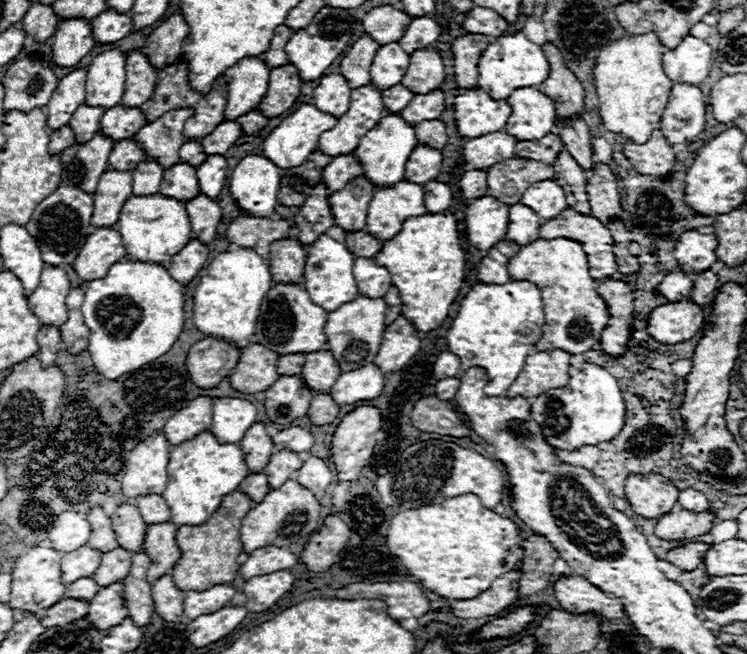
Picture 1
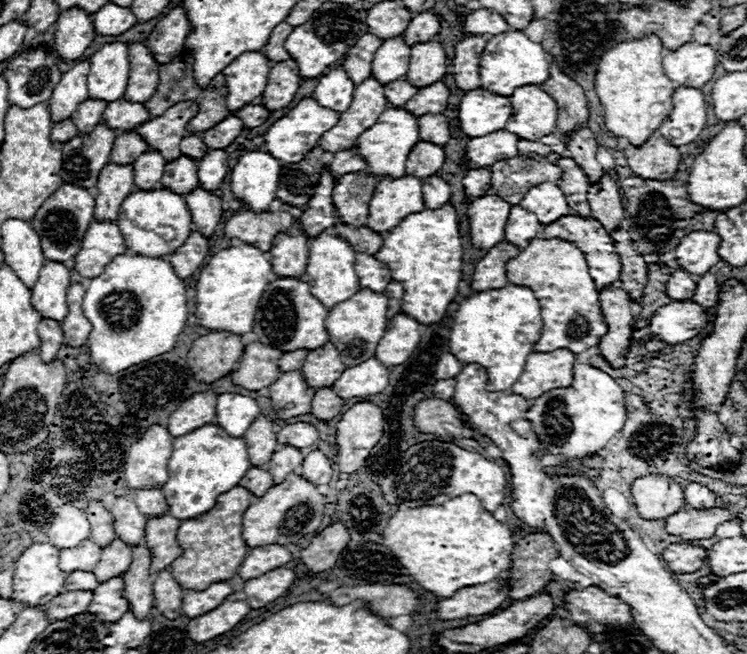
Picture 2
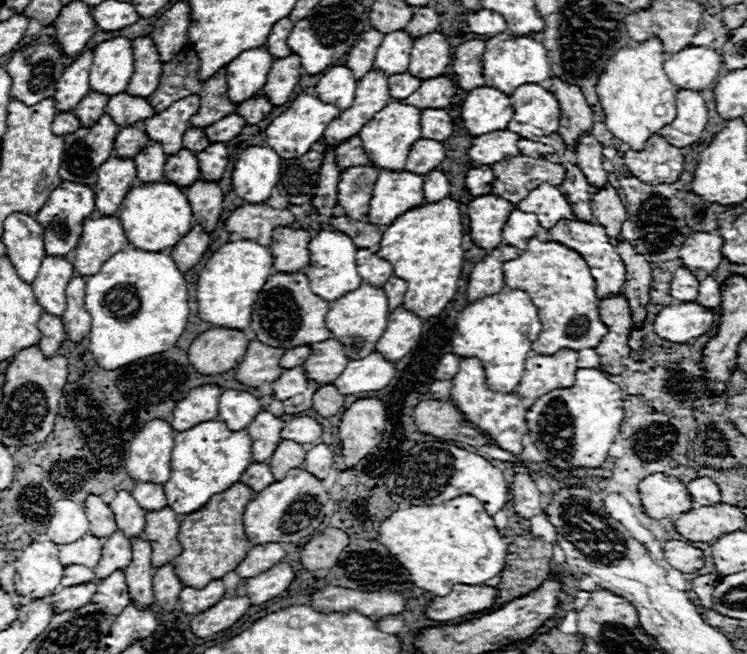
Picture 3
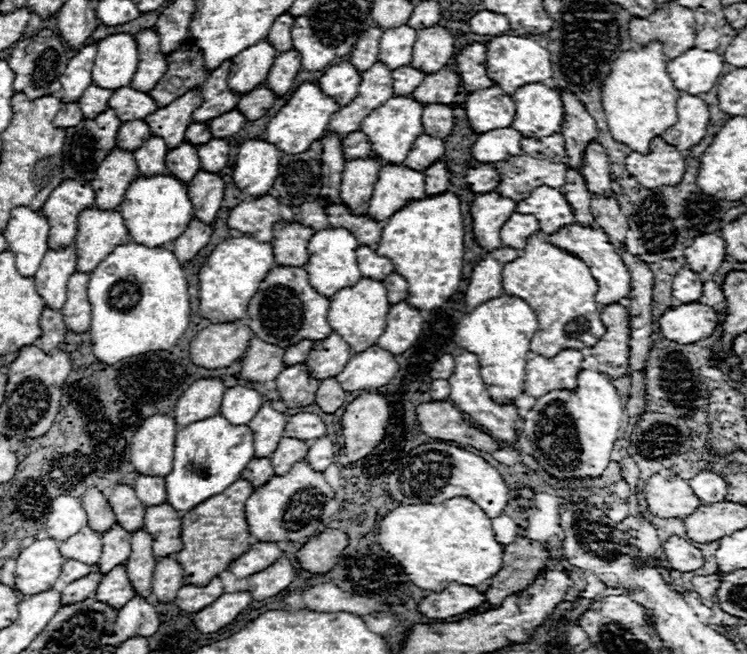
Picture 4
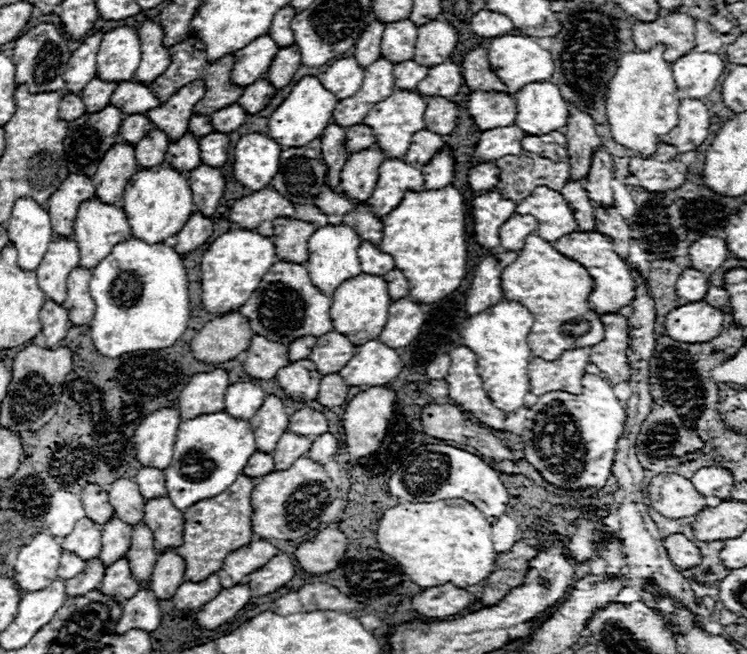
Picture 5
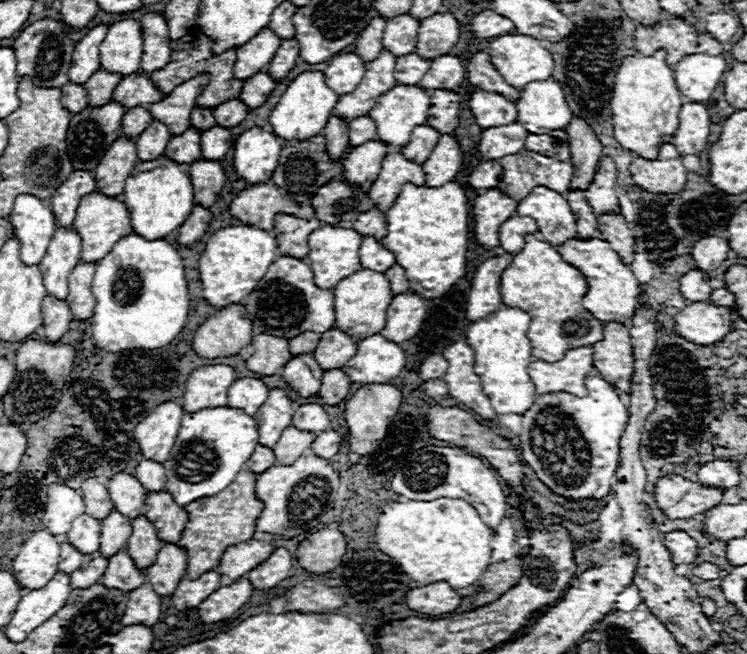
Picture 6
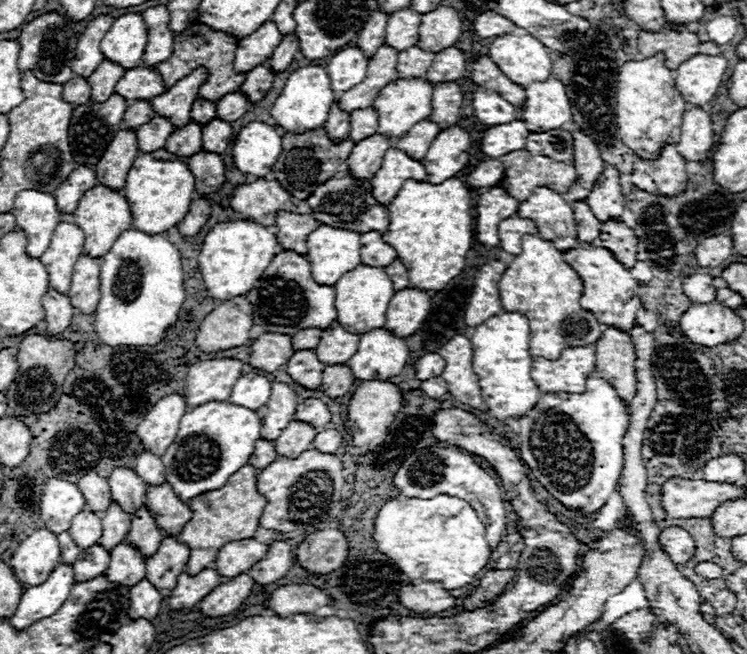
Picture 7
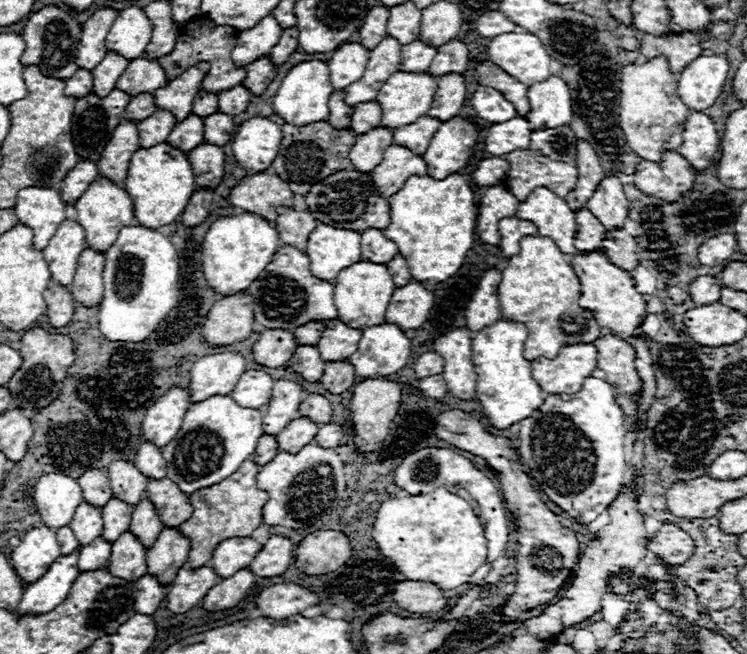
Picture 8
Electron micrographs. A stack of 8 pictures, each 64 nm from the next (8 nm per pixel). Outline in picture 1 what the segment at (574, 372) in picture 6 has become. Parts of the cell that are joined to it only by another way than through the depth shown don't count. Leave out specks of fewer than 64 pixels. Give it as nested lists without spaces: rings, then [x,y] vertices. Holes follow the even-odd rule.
[[[546,350],[528,354],[520,376],[514,380],[512,388],[508,388],[506,396],[516,398],[532,398],[540,396],[546,390],[560,388],[568,382],[570,354],[564,350]]]

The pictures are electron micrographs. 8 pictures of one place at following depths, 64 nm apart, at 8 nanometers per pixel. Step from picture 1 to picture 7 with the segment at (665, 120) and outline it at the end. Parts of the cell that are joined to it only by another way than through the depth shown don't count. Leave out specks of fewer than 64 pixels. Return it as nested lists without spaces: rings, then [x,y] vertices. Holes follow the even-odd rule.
[[[698,106],[686,108],[680,126],[680,142],[676,144],[676,148],[686,160],[702,162],[710,156],[714,148],[714,138],[712,138],[712,120],[706,110]]]

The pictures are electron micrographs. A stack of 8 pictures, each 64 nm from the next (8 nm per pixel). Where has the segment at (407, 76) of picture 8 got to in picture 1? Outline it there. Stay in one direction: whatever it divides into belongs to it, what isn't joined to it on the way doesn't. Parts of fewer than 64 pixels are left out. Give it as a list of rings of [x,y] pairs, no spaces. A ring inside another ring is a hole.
[[[388,114],[376,124],[376,128],[368,130],[366,136],[362,136],[358,148],[354,150],[354,156],[364,170],[364,178],[370,180],[376,188],[386,188],[404,180],[404,168],[406,168],[408,156],[416,146],[418,146],[418,140],[416,140],[414,126],[404,124],[404,120],[400,120],[400,114]]]

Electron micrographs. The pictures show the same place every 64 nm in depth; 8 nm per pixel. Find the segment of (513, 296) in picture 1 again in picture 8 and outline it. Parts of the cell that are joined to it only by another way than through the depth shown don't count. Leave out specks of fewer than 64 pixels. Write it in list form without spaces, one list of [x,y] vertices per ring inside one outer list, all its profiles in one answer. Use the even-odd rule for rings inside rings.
[[[500,318],[498,322],[482,328],[474,338],[472,338],[472,362],[474,362],[474,372],[478,374],[478,382],[476,382],[476,402],[482,406],[482,412],[486,414],[486,418],[490,420],[490,424],[498,430],[510,428],[512,424],[528,418],[536,408],[540,408],[540,404],[546,398],[546,392],[540,390],[538,382],[532,378],[532,366],[530,360],[524,358],[524,344],[528,338],[528,328],[522,322],[516,320],[506,320]]]

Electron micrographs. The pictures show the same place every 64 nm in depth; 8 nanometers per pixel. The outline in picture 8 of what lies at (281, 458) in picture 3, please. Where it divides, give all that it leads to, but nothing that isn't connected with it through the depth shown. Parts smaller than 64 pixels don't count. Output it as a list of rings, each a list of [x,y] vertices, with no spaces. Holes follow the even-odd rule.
[[[296,418],[284,428],[284,432],[280,432],[280,436],[276,436],[278,450],[298,454],[306,444],[312,442],[316,432],[318,432],[318,424],[314,424],[308,418]]]

